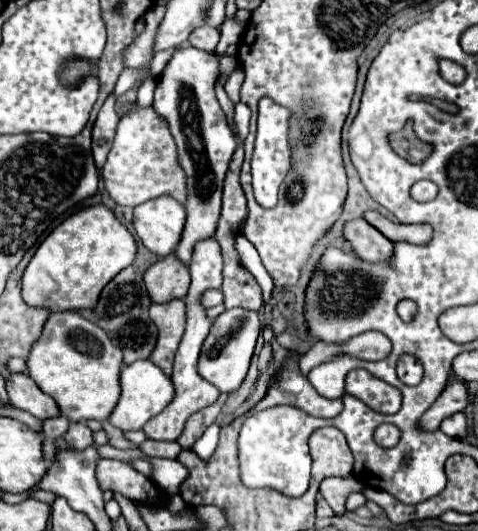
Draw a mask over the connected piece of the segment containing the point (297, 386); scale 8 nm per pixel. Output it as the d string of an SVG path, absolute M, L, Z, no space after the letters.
M299 353L287 355L281 371L269 383L265 397L251 411L261 411L275 405L293 405L313 417L335 417L343 409L341 401L329 401L313 389L307 377L299 371Z

